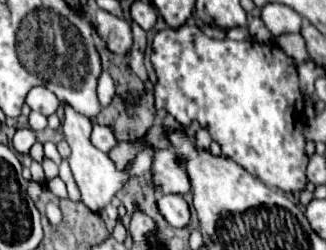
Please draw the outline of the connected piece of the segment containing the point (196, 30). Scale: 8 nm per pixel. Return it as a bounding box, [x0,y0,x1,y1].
[151,24,309,192]

